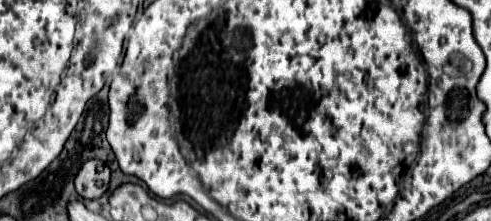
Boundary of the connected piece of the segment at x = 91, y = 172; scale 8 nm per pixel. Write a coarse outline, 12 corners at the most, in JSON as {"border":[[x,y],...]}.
{"border":[[99,159],[81,165],[75,189],[99,199],[109,187],[109,167]]}

